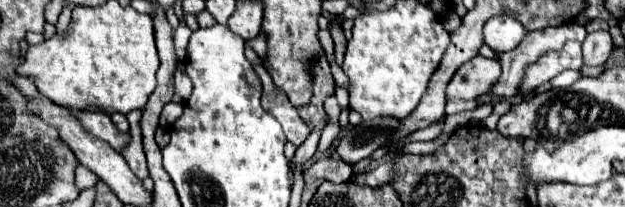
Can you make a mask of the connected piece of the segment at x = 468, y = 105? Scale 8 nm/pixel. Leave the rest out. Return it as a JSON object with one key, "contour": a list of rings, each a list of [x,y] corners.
{"contour":[[[450,100],[446,102],[445,105],[445,113],[446,115],[452,115],[456,114],[458,112],[463,112],[463,111],[472,111],[474,110],[476,100]]]}

